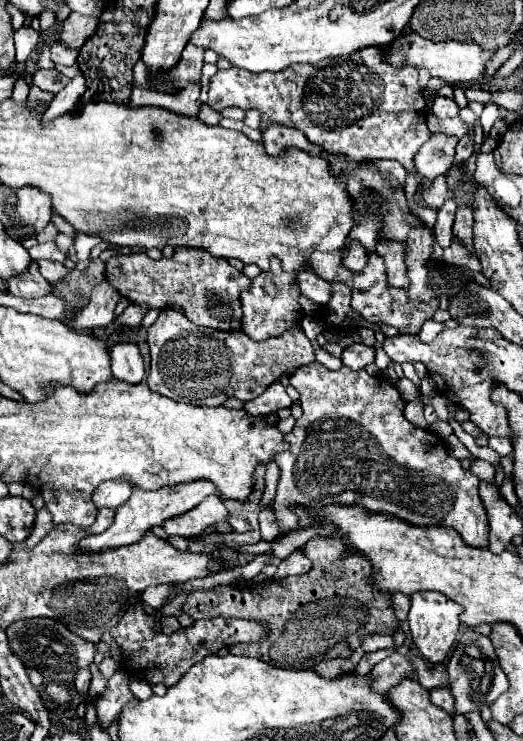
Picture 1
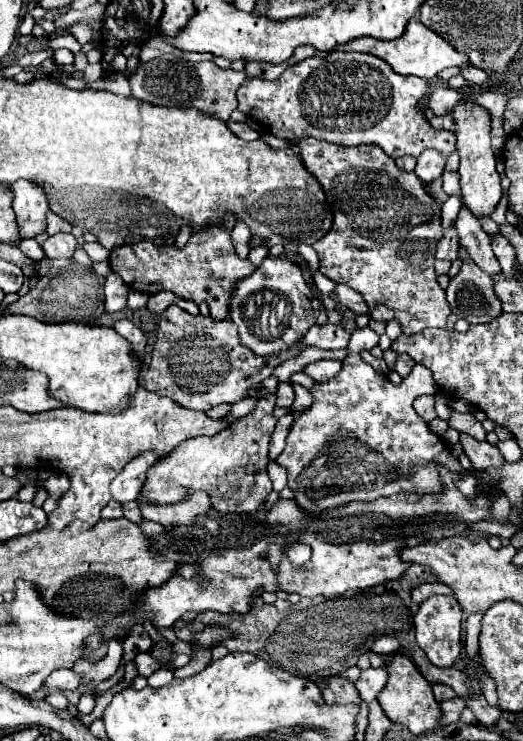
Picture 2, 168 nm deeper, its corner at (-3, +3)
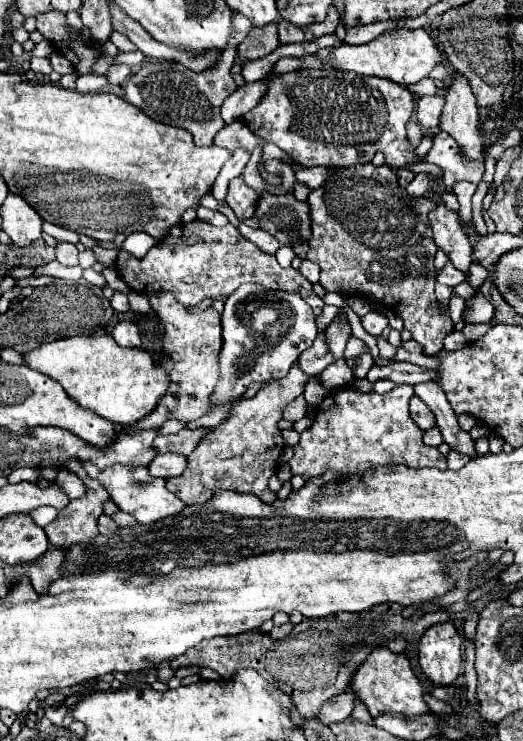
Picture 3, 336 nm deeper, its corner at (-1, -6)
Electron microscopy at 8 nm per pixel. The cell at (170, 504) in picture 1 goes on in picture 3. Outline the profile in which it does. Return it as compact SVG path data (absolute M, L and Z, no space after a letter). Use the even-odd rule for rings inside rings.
M295 364L293 370L281 382L273 382L263 386L253 398L243 398L235 408L231 408L231 416L213 428L199 446L187 456L187 468L181 476L171 478L169 488L173 494L185 494L187 504L205 504L219 488L251 492L265 502L275 502L275 492L267 488L267 480L279 468L279 456L283 452L283 436L277 428L281 420L283 408L293 402L303 392L303 386L309 382L309 376L301 372Z

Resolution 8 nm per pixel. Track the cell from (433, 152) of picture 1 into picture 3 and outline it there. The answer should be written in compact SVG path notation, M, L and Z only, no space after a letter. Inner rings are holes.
M421 172L421 174L417 174L417 176L407 184L405 190L409 190L409 196L419 198L419 196L423 196L423 194L429 190L429 186L431 186L431 178L429 178L429 174Z

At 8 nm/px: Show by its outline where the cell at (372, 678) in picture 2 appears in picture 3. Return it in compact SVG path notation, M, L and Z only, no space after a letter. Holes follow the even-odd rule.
M343 692L343 694L337 694L329 700L323 702L323 708L319 710L319 718L323 724L331 724L331 722L339 722L343 718L347 718L355 704L357 704L357 694L355 692Z

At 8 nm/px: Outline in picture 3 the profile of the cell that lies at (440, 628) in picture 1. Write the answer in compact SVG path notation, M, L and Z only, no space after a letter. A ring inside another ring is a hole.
M451 622L433 624L419 640L419 666L437 686L449 686L461 674L461 636Z

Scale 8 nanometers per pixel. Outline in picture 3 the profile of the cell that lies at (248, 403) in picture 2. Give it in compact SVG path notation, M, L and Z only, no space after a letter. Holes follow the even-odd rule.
M185 428L181 432L177 432L177 434L157 436L155 438L155 450L159 454L163 454L163 452L179 452L179 454L189 456L193 452L193 448L201 442L201 438L205 438L207 432L209 432L209 428L197 428L197 430Z

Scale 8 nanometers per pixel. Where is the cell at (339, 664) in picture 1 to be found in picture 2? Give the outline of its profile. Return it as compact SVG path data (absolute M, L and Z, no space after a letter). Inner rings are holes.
M333 675L327 679L329 685L325 689L325 703L339 703L339 705L347 705L347 703L355 703L361 705L359 695L355 693L355 685L339 675Z

